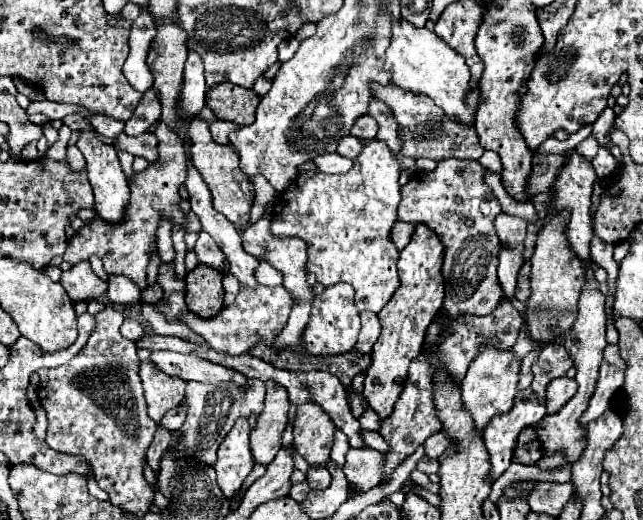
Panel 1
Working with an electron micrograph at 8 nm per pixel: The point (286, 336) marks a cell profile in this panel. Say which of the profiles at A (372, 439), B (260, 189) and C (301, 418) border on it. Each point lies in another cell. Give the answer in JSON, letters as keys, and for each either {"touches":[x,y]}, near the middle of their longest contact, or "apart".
{"A":"apart","B":{"touches":[263,212]},"C":"apart"}

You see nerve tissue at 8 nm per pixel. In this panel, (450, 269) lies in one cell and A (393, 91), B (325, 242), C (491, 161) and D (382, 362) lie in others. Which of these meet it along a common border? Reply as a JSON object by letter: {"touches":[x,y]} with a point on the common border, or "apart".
{"A":{"touches":[457,158]},"B":{"touches":[398,203]},"C":{"touches":[482,165]},"D":{"touches":[442,258]}}

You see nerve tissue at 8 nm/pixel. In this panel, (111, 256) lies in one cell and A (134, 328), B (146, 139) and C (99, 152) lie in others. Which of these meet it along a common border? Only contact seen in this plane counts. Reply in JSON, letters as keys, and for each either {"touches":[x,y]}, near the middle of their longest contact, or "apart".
{"A":"apart","B":{"touches":[156,148]},"C":{"touches":[124,209]}}

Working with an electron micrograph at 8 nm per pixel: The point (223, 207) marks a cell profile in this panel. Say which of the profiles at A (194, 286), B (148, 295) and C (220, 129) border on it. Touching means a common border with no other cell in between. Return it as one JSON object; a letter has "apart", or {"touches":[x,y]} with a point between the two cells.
{"A":"apart","B":"apart","C":{"touches":[213,138]}}

